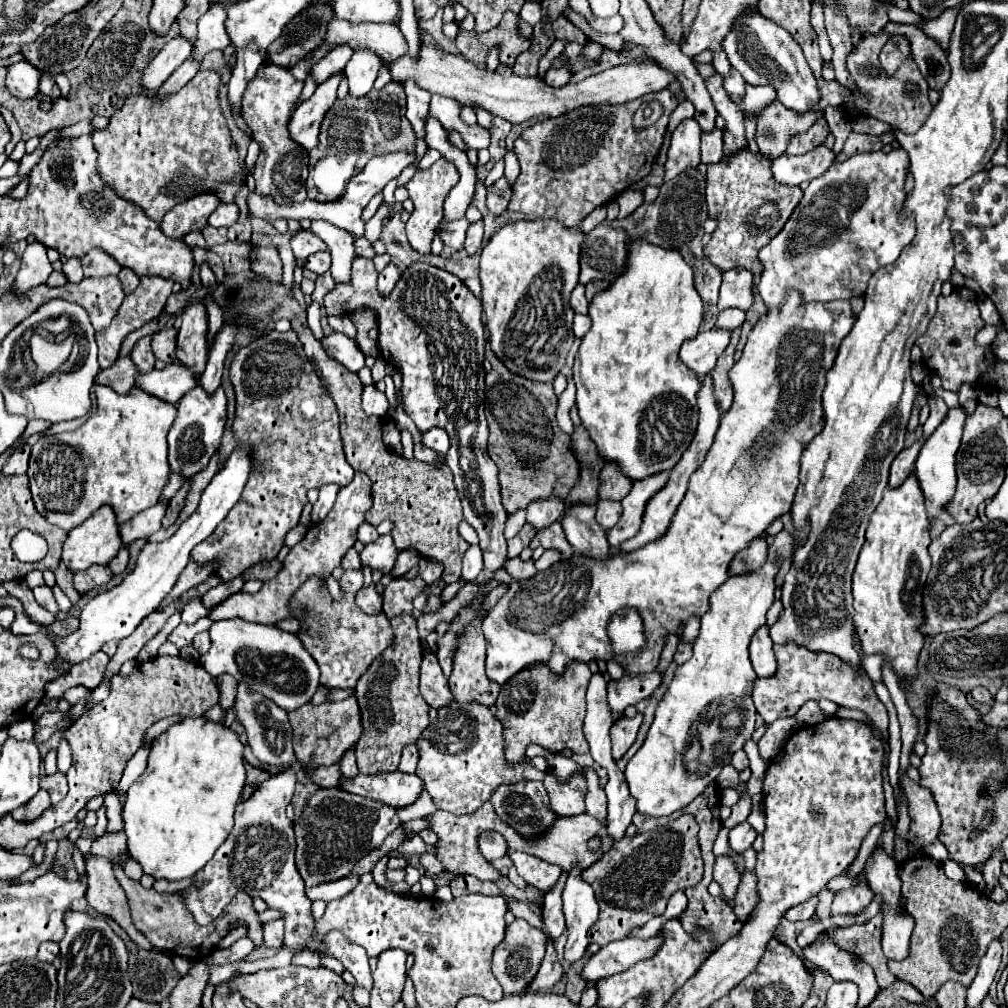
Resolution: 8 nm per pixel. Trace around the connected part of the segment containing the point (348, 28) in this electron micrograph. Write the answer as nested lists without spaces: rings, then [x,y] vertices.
[[[331,20],[325,42],[339,46],[349,44],[353,50],[373,50],[385,62],[405,56],[405,38],[393,24],[351,24],[347,20]]]

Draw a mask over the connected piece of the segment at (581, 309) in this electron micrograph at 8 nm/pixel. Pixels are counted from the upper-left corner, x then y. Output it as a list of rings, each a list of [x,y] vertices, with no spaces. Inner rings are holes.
[[[577,284],[577,288],[573,290],[573,294],[571,294],[571,308],[573,308],[575,314],[587,314],[589,304],[585,300],[585,286]]]

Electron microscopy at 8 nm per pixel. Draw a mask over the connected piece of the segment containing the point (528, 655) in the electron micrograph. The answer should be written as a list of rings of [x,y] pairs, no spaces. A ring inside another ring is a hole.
[[[787,290],[787,296],[785,296],[785,302],[779,306],[779,308],[773,308],[773,310],[767,310],[759,320],[757,324],[753,326],[749,338],[747,338],[747,344],[743,348],[743,356],[741,360],[731,368],[729,372],[729,382],[733,386],[733,406],[729,408],[729,412],[725,412],[721,416],[721,424],[719,424],[719,430],[715,434],[715,442],[711,446],[711,450],[707,452],[705,456],[705,462],[691,474],[689,478],[689,488],[687,488],[687,494],[683,498],[683,502],[679,504],[667,532],[649,542],[647,546],[639,548],[639,550],[631,550],[631,552],[623,552],[623,550],[617,550],[611,560],[593,560],[591,556],[585,556],[585,554],[579,554],[575,552],[573,558],[569,560],[559,560],[555,562],[553,566],[549,566],[547,570],[543,572],[537,572],[533,578],[529,580],[511,580],[507,584],[507,592],[497,600],[495,606],[489,608],[487,616],[483,618],[483,634],[485,634],[485,640],[487,640],[487,676],[489,680],[497,682],[497,684],[505,684],[511,676],[515,676],[517,672],[525,670],[525,668],[531,668],[533,664],[543,664],[543,666],[549,666],[549,670],[557,676],[561,676],[567,668],[569,662],[577,660],[577,662],[615,662],[619,666],[623,666],[625,674],[629,676],[637,676],[637,674],[643,674],[643,672],[653,672],[659,664],[659,656],[661,656],[661,650],[665,646],[665,638],[669,634],[677,634],[681,626],[687,624],[687,620],[691,616],[697,616],[701,618],[707,610],[709,610],[709,596],[713,590],[717,590],[727,578],[729,578],[729,564],[731,560],[735,558],[737,552],[741,552],[743,548],[747,548],[755,538],[759,538],[763,534],[763,530],[769,528],[769,524],[791,512],[791,504],[793,504],[793,496],[795,496],[795,490],[797,490],[797,484],[799,484],[799,460],[801,460],[801,452],[803,448],[815,438],[815,434],[819,434],[819,430],[823,428],[823,406],[821,406],[821,392],[823,392],[823,384],[825,384],[825,374],[831,370],[833,366],[833,360],[837,356],[837,350],[839,350],[839,344],[841,340],[849,334],[851,326],[855,324],[855,316],[851,312],[851,306],[849,302],[845,300],[839,300],[839,302],[831,302],[831,304],[823,304],[823,302],[813,302],[813,304],[803,304],[801,296],[793,290]],[[623,608],[635,608],[639,612],[639,616],[643,618],[643,632],[645,632],[645,646],[635,652],[635,654],[625,654],[625,656],[619,656],[613,652],[613,646],[611,646],[611,640],[607,636],[607,624],[611,622],[611,616],[617,614],[619,610]]]

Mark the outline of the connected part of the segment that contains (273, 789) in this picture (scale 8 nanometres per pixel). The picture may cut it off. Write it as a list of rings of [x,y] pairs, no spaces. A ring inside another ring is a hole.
[[[283,768],[271,774],[259,788],[249,796],[249,800],[239,802],[235,808],[235,826],[227,840],[217,848],[215,856],[193,876],[193,886],[183,890],[185,904],[195,916],[197,924],[205,926],[215,916],[219,916],[237,892],[247,892],[251,898],[263,898],[269,908],[277,908],[285,914],[285,946],[299,954],[303,950],[313,950],[317,954],[337,958],[345,970],[349,970],[357,984],[371,990],[371,970],[369,958],[357,944],[349,942],[339,930],[331,930],[325,936],[315,934],[315,918],[311,914],[311,902],[305,896],[305,884],[295,868],[295,836],[293,824],[285,816],[285,808],[295,792],[295,768]],[[199,880],[207,880],[203,888],[195,888]]]

